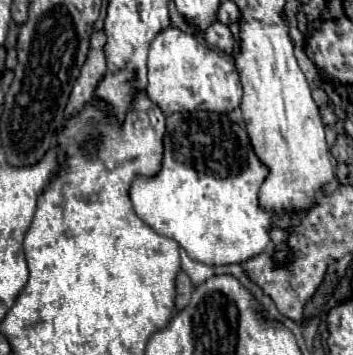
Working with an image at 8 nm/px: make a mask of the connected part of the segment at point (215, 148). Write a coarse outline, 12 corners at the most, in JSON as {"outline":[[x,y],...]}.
{"outline":[[223,113],[167,117],[135,213],[207,265],[263,253],[269,169]]}

